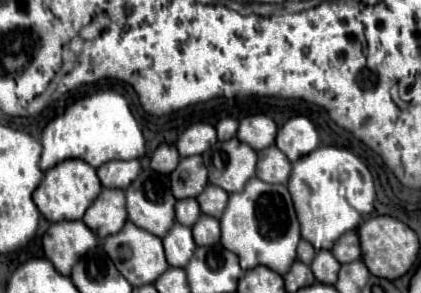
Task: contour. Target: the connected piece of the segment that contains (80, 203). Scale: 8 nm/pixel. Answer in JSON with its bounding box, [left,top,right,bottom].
[33,159,101,221]

